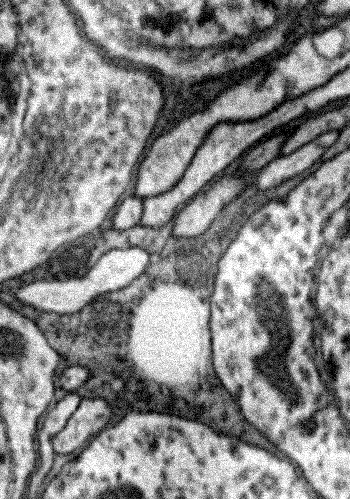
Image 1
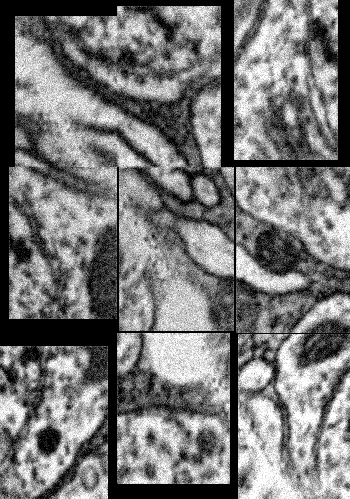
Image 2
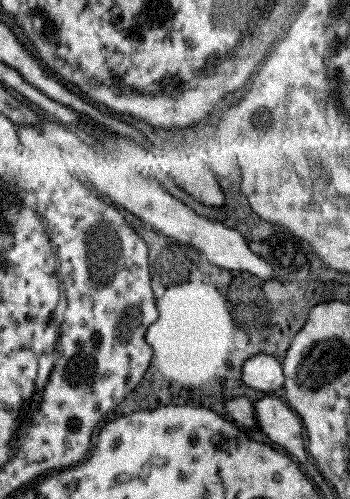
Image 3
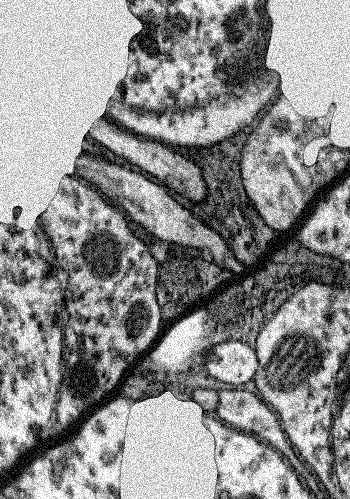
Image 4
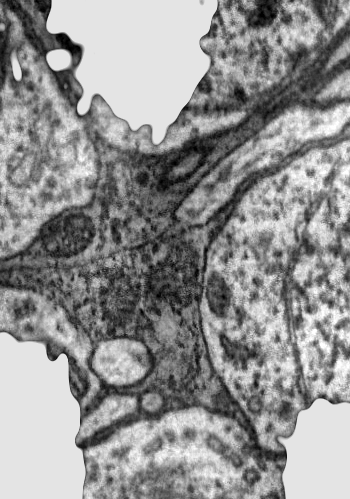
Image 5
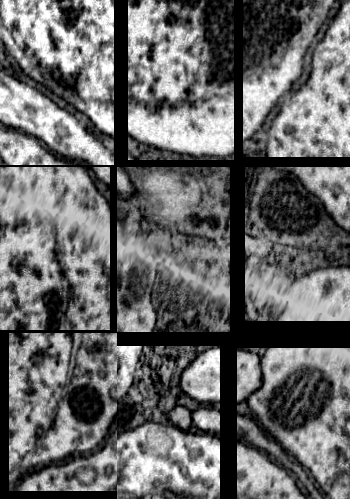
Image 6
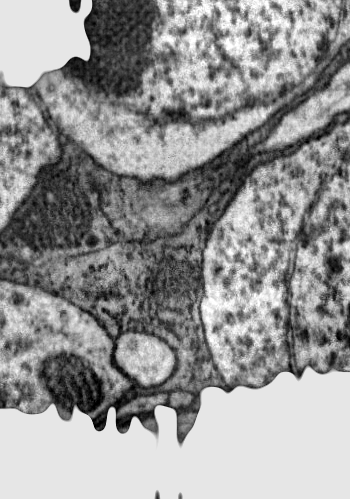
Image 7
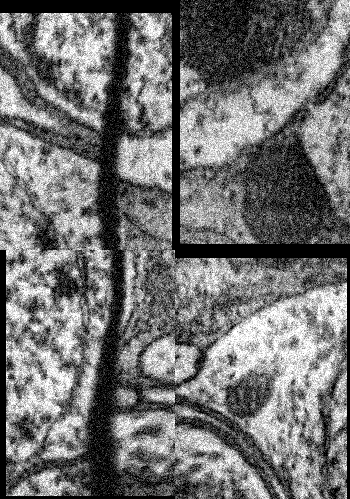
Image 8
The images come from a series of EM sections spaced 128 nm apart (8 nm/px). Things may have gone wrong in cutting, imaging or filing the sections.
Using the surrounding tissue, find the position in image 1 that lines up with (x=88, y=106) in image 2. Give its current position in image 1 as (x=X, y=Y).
(x=268, y=97)

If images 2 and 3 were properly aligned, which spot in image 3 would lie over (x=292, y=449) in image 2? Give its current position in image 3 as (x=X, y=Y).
(x=322, y=460)

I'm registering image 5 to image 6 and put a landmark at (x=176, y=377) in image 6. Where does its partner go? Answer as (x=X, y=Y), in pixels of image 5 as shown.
(x=169, y=360)

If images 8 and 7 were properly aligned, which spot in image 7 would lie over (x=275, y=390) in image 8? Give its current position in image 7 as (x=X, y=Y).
(x=53, y=382)

